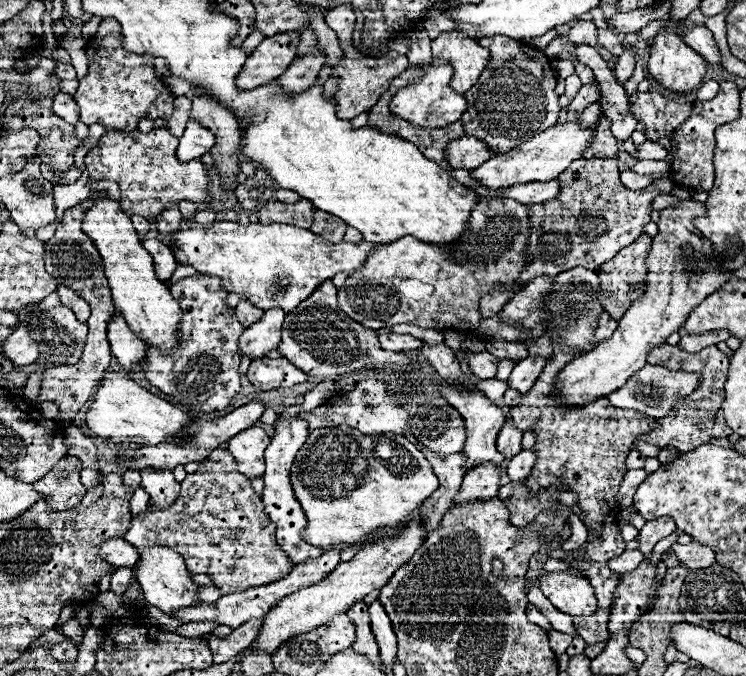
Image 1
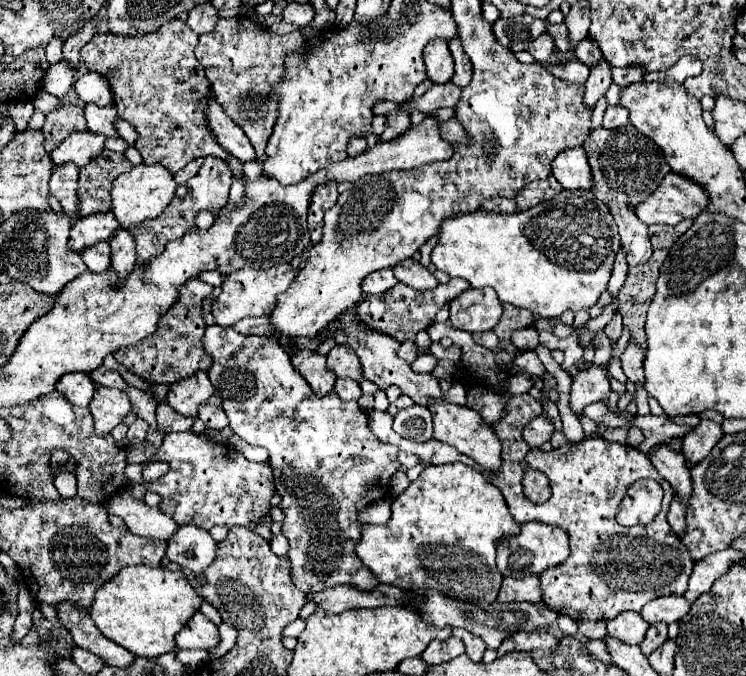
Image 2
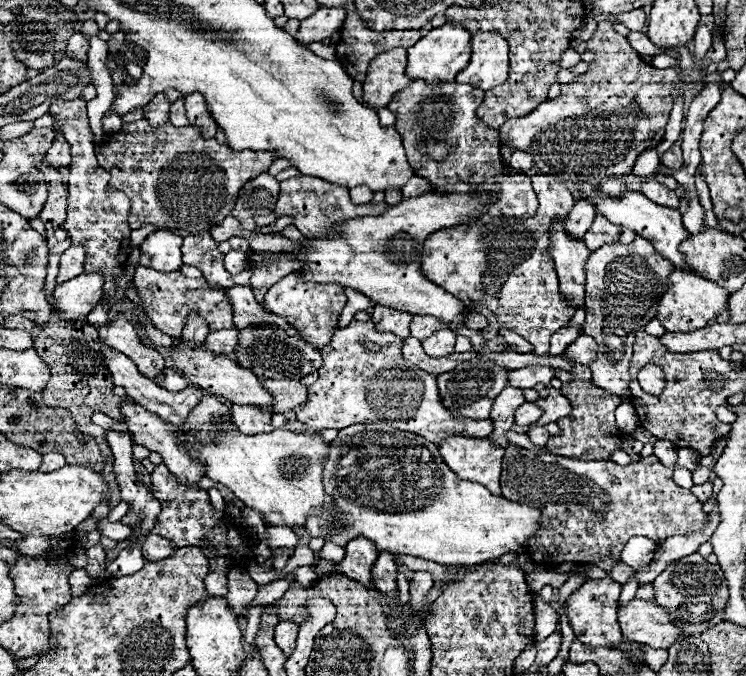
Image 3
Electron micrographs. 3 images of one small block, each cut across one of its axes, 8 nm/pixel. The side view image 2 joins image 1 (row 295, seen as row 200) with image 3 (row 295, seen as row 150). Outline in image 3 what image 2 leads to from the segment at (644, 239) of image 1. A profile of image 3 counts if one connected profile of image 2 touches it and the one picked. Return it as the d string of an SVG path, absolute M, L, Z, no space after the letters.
M636 236L628 246L604 244L590 254L586 262L586 322L584 334L598 342L598 354L590 370L594 384L612 394L626 394L630 398L628 366L632 358L632 344L638 330L656 318L660 296L668 288L668 274L676 270L670 260L656 254L650 240Z

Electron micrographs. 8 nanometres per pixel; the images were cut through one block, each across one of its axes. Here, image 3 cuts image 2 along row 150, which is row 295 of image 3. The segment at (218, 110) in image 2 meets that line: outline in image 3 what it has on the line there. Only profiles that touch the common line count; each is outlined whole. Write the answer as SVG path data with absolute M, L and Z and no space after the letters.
M234 286L224 290L234 306L234 324L236 328L246 328L252 324L276 324L278 328L284 328L284 332L292 334L292 336L300 336L298 330L294 330L284 318L270 314L268 310L264 310L262 304L256 302L252 288L250 286Z

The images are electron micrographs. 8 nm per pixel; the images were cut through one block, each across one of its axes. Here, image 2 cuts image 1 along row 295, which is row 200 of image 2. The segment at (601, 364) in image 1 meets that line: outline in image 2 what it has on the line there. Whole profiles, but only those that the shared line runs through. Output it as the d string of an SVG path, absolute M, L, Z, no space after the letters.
M668 172L660 186L636 206L636 216L644 224L678 224L696 218L710 202L708 192L690 178Z

